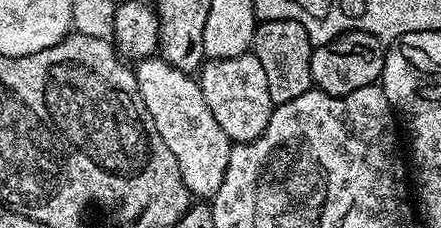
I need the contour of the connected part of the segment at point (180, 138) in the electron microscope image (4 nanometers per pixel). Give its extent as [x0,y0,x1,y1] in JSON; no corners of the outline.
[135,57,231,196]

